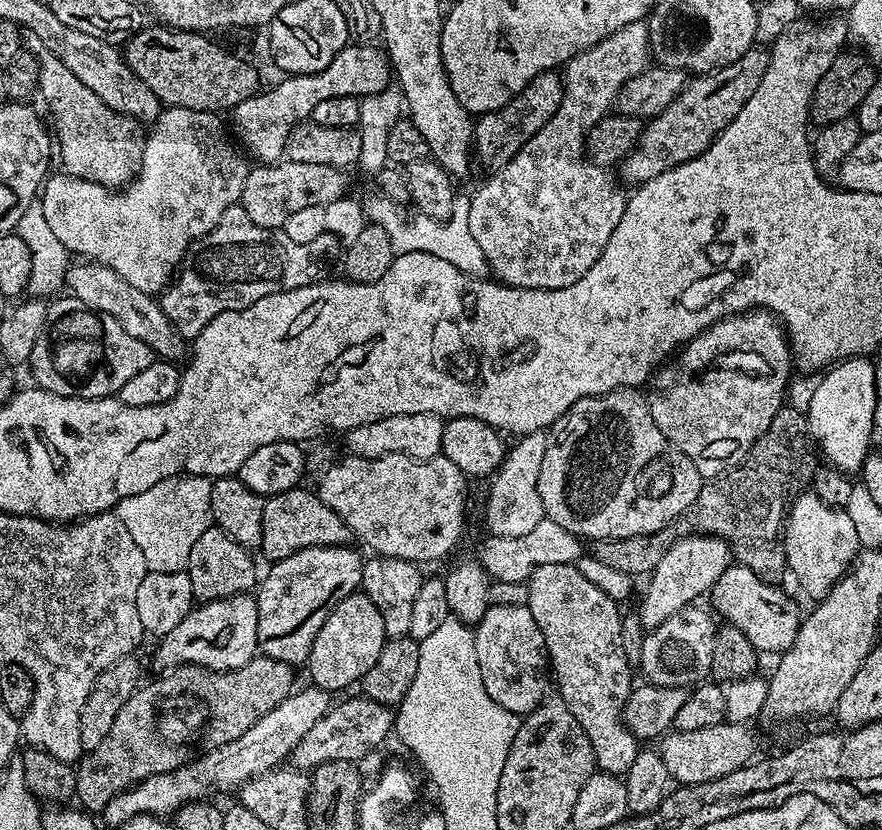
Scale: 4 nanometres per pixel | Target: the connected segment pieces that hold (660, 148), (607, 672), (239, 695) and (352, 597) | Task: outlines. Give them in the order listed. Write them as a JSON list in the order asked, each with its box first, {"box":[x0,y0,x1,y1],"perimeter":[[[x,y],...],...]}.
[{"box":[618,48,769,186],"perimeter":[[[751,48],[728,66],[691,79],[662,114],[651,117],[643,125],[636,149],[618,165],[620,176],[625,180],[623,183],[631,186],[647,184],[650,178],[658,178],[658,174],[674,166],[698,158],[698,154],[705,152],[718,134],[734,122],[751,95],[758,90],[768,64],[769,53],[765,49]]]},{"box":[527,564,642,777],"perimeter":[[[575,564],[538,566],[538,570],[534,570],[531,580],[527,581],[527,586],[527,608],[530,610],[530,614],[533,615],[538,630],[542,632],[542,638],[545,639],[547,657],[550,661],[550,672],[553,677],[556,675],[556,684],[560,687],[557,688],[558,694],[562,698],[562,702],[566,702],[566,706],[570,706],[570,714],[574,714],[574,718],[578,718],[578,726],[582,726],[582,730],[586,730],[586,734],[594,746],[594,758],[596,759],[597,769],[602,772],[608,772],[611,776],[623,777],[630,770],[630,766],[634,766],[634,758],[638,758],[642,744],[641,741],[637,740],[635,734],[624,724],[624,707],[634,687],[634,679],[632,680],[634,668],[628,664],[626,651],[622,648],[622,612],[616,609],[619,608],[617,601],[612,600],[606,594],[602,594],[602,590],[598,590],[598,586],[594,586],[594,582],[589,582],[586,578],[582,578],[582,574],[576,568]]]},{"box":[75,654,296,814],"perimeter":[[[257,654],[250,662],[246,662],[246,666],[229,672],[215,672],[209,668],[204,668],[201,664],[186,664],[169,671],[167,674],[160,674],[157,680],[150,681],[146,686],[144,684],[138,687],[136,691],[130,694],[130,698],[127,698],[122,710],[119,710],[118,714],[115,715],[114,726],[111,727],[106,738],[98,743],[94,749],[85,751],[84,755],[80,757],[75,765],[75,799],[81,800],[82,803],[80,804],[89,813],[100,814],[103,813],[107,803],[120,792],[142,783],[151,775],[174,771],[186,763],[190,754],[184,749],[183,742],[172,733],[172,728],[176,728],[180,724],[179,718],[160,716],[164,712],[164,700],[170,699],[171,696],[184,696],[187,694],[188,688],[192,688],[193,698],[201,700],[205,710],[208,711],[208,729],[204,732],[204,740],[208,743],[206,745],[209,749],[218,748],[220,744],[232,742],[236,738],[242,737],[242,734],[246,734],[246,730],[254,726],[263,715],[274,710],[287,696],[293,693],[294,685],[292,683],[295,682],[296,676],[292,672],[295,672],[293,665],[278,662],[263,654]]]},{"box":[306,591,386,694],"perimeter":[[[363,591],[351,592],[322,622],[322,630],[318,630],[318,638],[314,638],[314,646],[308,655],[306,671],[312,675],[311,683],[329,694],[336,694],[351,684],[359,685],[367,671],[374,666],[386,641],[386,626],[382,626],[382,614],[378,614],[378,606],[370,602]]]}]

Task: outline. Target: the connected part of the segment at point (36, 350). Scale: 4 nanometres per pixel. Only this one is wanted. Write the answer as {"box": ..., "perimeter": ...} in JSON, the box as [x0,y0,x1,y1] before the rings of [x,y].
{"box":[30,294,154,400],"perimeter":[[[64,294],[47,305],[45,324],[42,326],[41,333],[38,334],[37,341],[34,342],[30,367],[32,366],[32,376],[36,379],[33,381],[37,388],[45,388],[47,392],[53,392],[59,396],[102,400],[119,394],[122,386],[126,386],[126,382],[130,382],[134,374],[146,370],[146,366],[150,366],[153,359],[154,354],[150,346],[146,346],[146,342],[138,342],[138,338],[133,338],[131,334],[126,334],[126,330],[122,330],[122,326],[118,326],[118,322],[114,322],[110,314],[95,312],[76,296]]]}

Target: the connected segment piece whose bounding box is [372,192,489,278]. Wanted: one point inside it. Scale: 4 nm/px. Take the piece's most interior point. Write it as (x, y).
(451, 240)

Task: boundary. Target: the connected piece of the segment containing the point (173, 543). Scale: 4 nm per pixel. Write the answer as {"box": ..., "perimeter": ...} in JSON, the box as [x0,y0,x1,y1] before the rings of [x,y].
{"box":[115,476,213,572],"perimeter":[[[172,476],[168,480],[160,480],[158,486],[150,486],[150,490],[142,490],[142,494],[134,494],[115,505],[117,518],[126,530],[130,530],[130,538],[138,542],[138,550],[142,550],[142,558],[146,558],[150,572],[182,572],[187,569],[190,546],[194,546],[194,542],[198,542],[200,535],[213,523],[211,489],[212,480],[207,476]]]}

